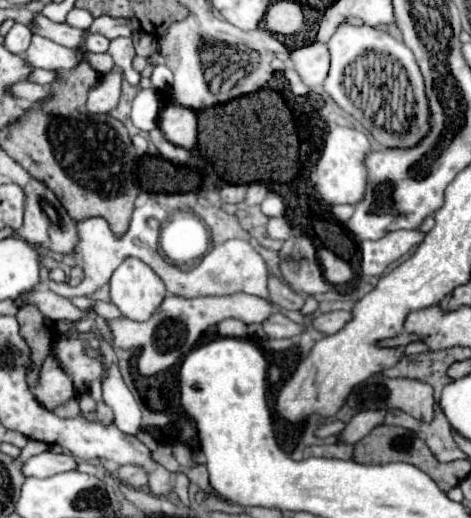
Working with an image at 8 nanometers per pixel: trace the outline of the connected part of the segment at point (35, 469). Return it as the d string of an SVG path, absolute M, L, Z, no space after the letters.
M44 451L32 459L26 461L26 465L22 467L26 477L52 477L58 473L66 473L66 471L74 471L76 469L76 459L72 455L66 453L52 453L52 451Z

